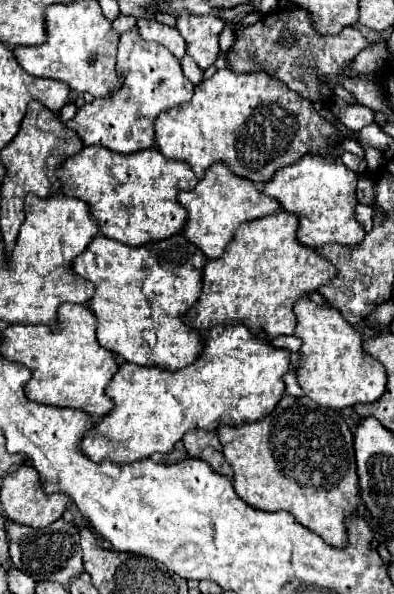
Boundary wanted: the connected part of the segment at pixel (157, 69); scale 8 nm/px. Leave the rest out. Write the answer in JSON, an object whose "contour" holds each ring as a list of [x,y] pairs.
{"contour":[[[138,29],[126,31],[124,35],[120,35],[120,45],[118,45],[118,71],[124,75],[124,85],[122,89],[94,99],[92,103],[84,103],[76,117],[66,121],[66,127],[76,131],[82,139],[84,145],[104,145],[116,153],[136,153],[142,149],[150,149],[154,145],[154,121],[162,111],[168,111],[172,107],[180,107],[184,103],[188,103],[194,95],[194,85],[184,77],[182,69],[180,69],[180,61],[162,45],[156,43],[148,43],[140,37]]]}

